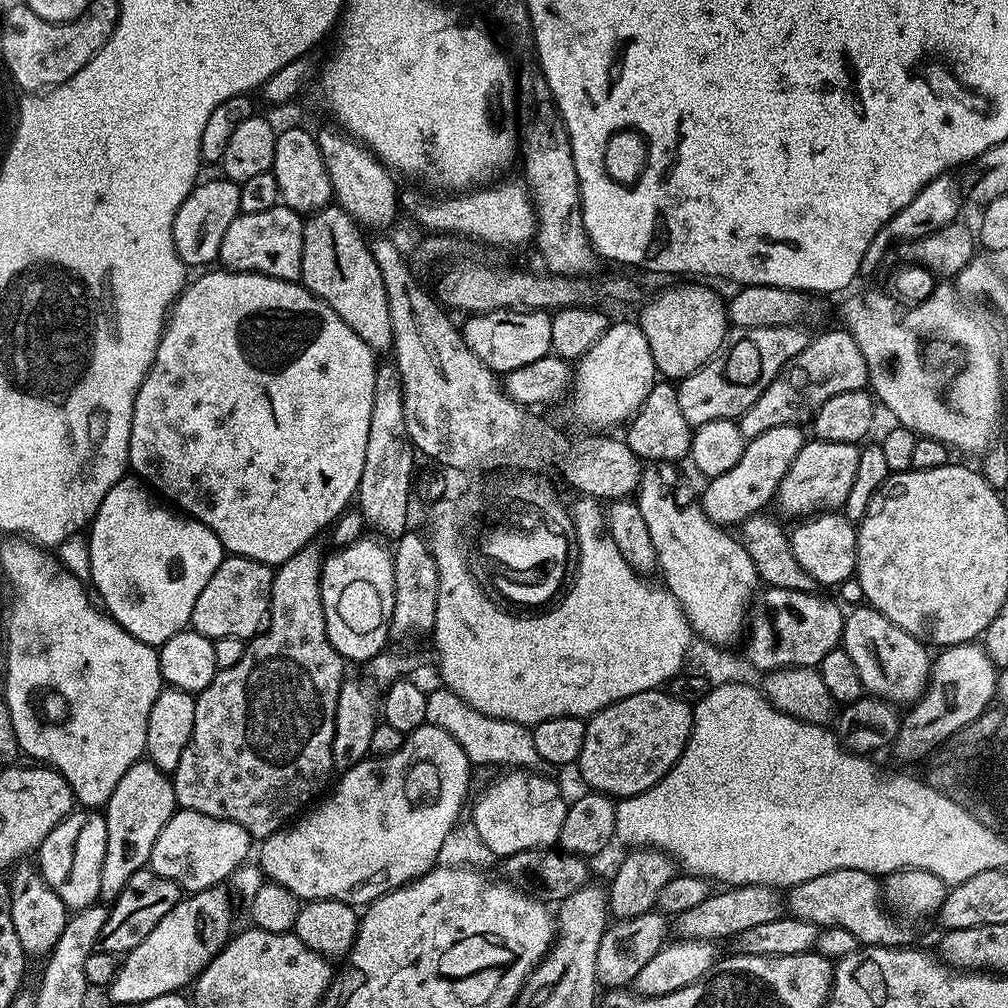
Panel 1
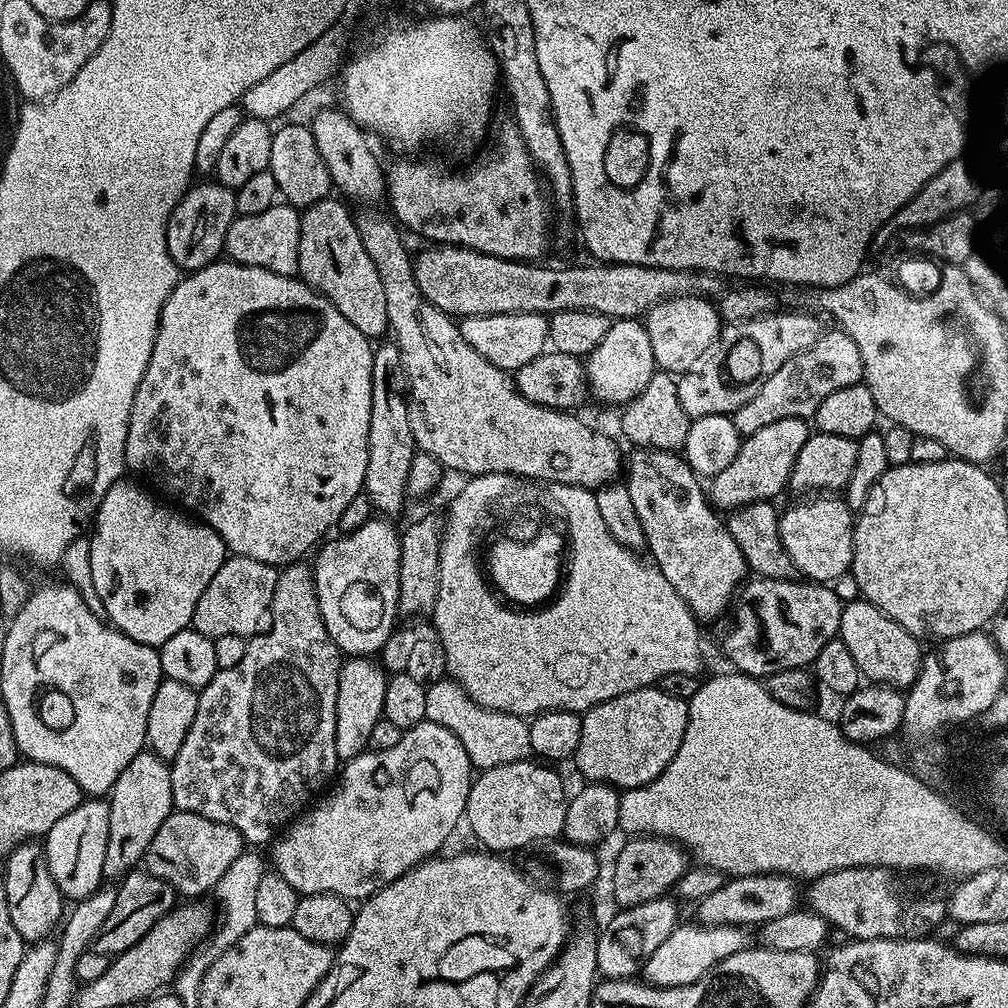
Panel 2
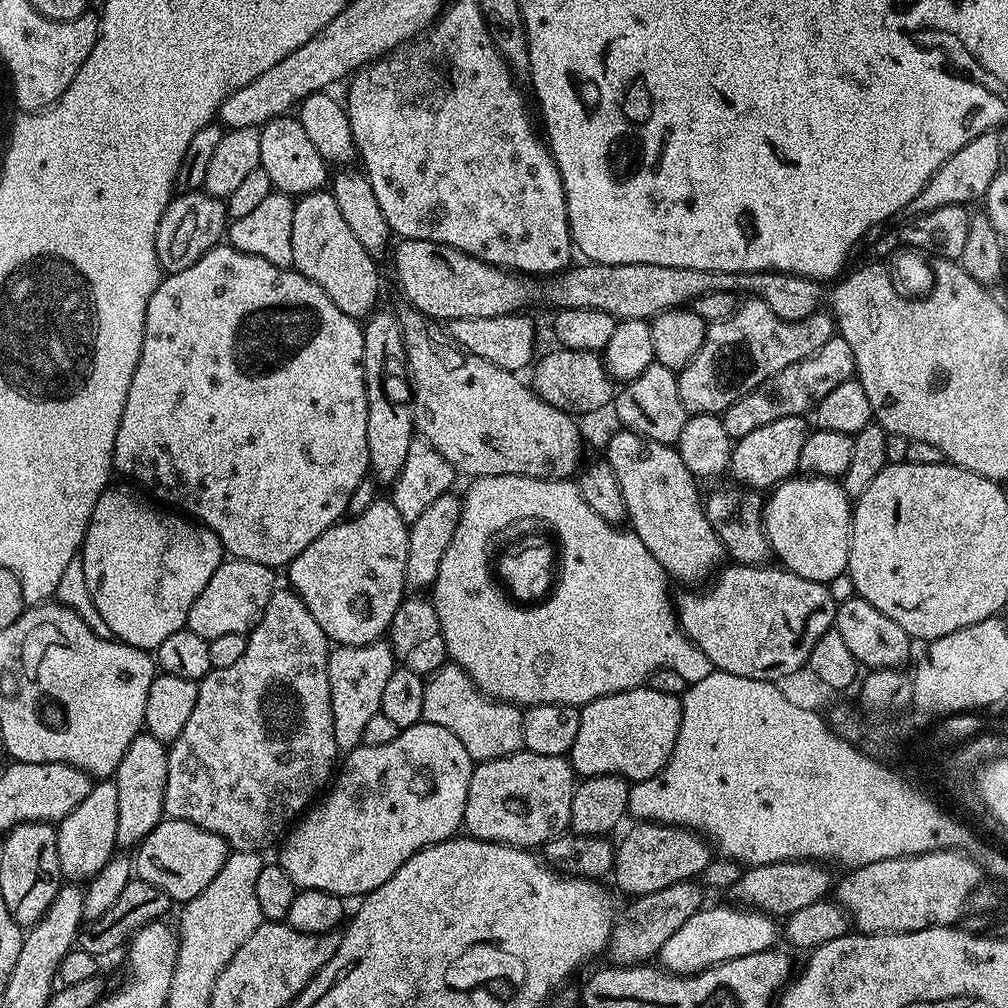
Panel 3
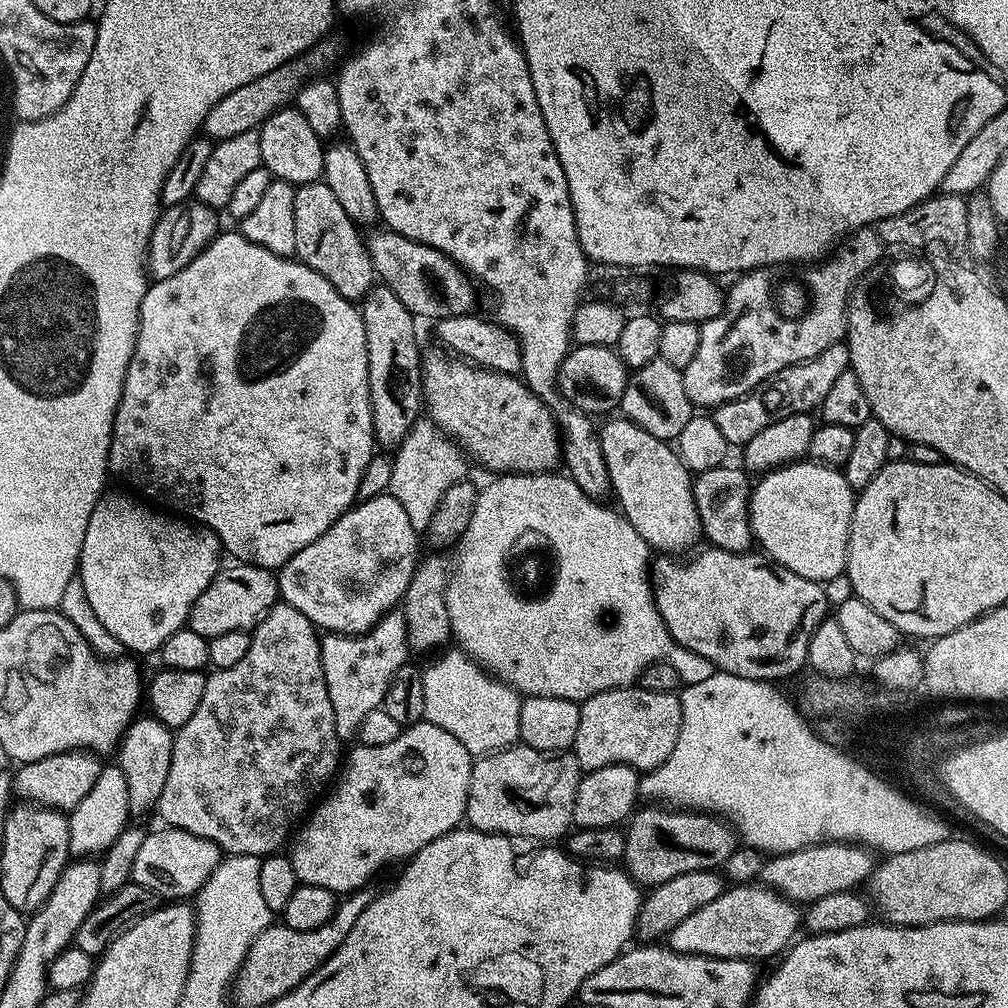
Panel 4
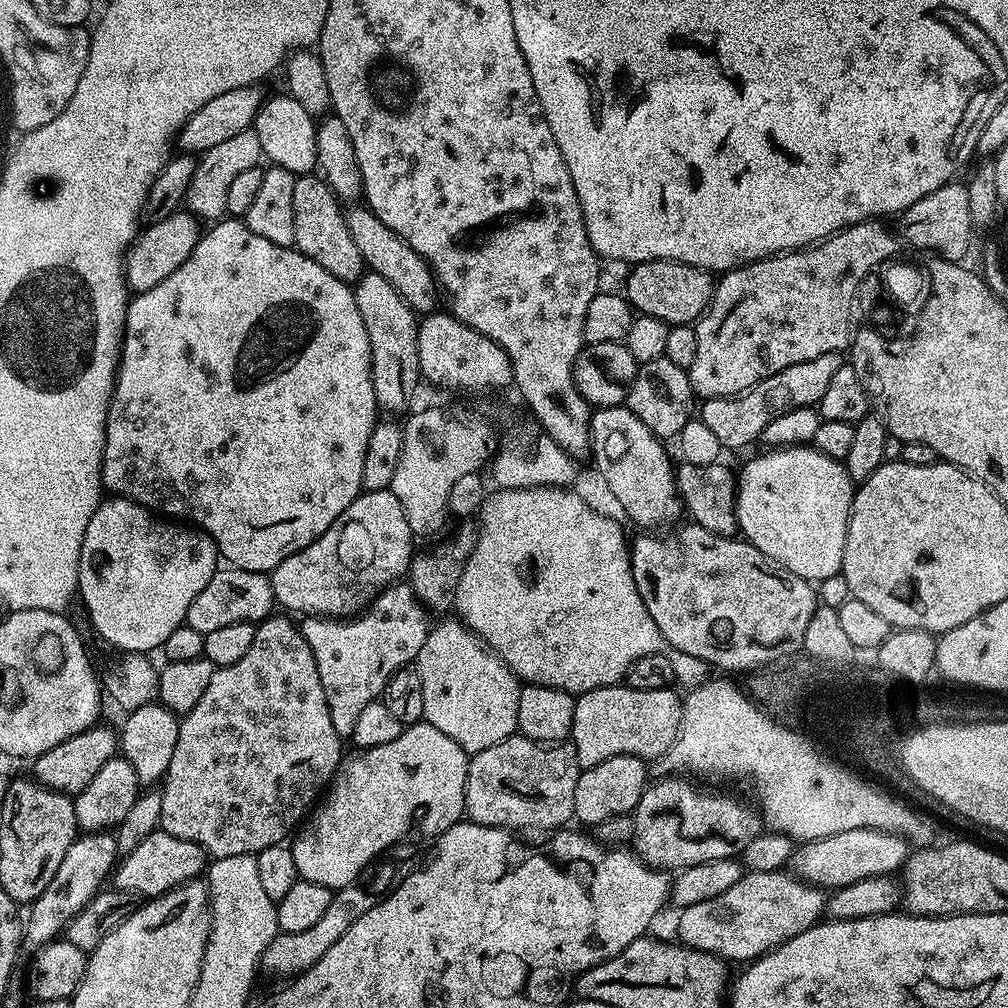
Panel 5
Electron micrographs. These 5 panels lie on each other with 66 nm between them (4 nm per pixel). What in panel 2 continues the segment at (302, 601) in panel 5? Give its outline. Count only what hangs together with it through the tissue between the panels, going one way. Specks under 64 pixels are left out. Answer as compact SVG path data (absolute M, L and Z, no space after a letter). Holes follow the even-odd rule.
M373 518L358 530L337 535L337 540L330 541L317 554L316 564L311 565L326 630L341 653L349 657L379 653L398 624L401 533L392 524L388 518Z

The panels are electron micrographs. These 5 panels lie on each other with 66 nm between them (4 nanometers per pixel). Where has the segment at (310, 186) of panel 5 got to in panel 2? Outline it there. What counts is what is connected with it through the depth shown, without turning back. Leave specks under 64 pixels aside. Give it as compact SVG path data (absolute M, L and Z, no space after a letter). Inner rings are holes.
M329 198L303 209L298 238L298 276L326 297L346 322L362 330L364 336L375 338L389 331L382 278L378 278L370 254L366 254L366 246L362 246L353 213L348 213L347 206L343 199Z

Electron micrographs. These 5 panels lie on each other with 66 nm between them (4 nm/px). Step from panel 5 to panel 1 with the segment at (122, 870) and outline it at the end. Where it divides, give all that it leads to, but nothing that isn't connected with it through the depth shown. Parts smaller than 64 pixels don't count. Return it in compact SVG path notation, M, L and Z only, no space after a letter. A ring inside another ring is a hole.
M180 808L173 812L166 826L162 826L162 834L158 834L158 842L154 842L148 863L152 871L162 874L162 878L170 878L170 882L191 894L223 885L224 879L227 881L249 859L252 844L254 848L254 838L238 826L238 822Z

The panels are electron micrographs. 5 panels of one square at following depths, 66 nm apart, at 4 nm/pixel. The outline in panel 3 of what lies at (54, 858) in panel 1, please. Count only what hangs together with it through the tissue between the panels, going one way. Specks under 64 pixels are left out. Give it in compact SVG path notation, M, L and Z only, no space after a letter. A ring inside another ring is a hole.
M104 778L93 783L90 794L56 828L58 838L58 862L60 875L68 882L87 882L92 879L117 851L118 834L118 786L111 779Z

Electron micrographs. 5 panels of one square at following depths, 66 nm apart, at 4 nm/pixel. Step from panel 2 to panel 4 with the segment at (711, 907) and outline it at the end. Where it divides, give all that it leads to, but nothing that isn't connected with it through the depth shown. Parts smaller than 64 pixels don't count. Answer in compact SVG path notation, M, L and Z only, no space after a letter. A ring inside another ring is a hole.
M847 842L811 844L808 848L782 852L767 857L758 877L759 883L801 906L813 904L826 894L851 892L859 889L871 876L874 867L873 853L869 849Z

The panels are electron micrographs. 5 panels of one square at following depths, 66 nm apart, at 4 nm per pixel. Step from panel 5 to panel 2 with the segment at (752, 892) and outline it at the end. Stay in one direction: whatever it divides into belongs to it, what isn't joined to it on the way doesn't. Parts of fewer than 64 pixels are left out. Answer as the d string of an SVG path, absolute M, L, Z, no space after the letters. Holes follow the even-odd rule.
M699 922L692 924L681 923L650 954L646 962L642 976L647 983L654 988L673 988L674 986L686 986L690 982L698 982L714 965L730 958L730 954L738 954L743 948L749 947L750 940L743 927L734 926L706 926Z

